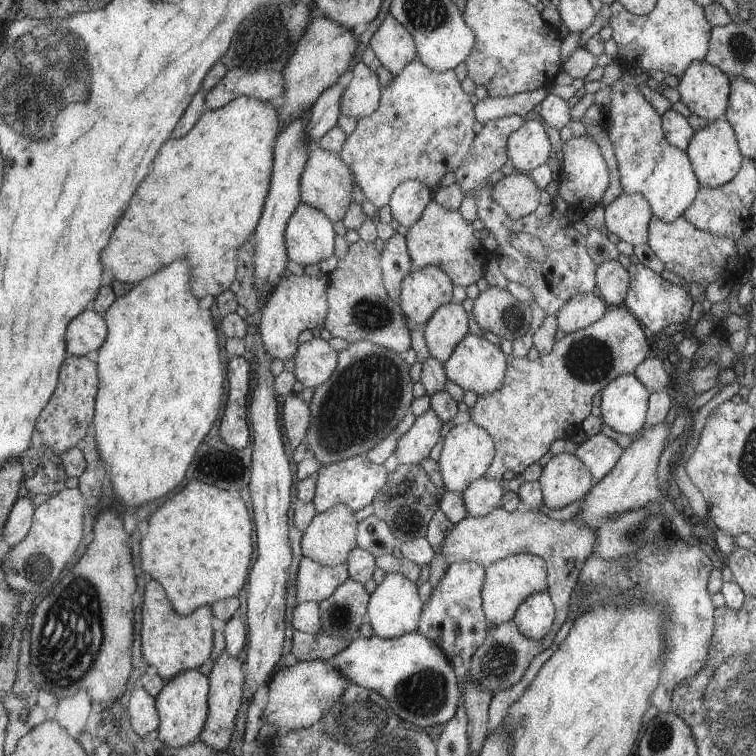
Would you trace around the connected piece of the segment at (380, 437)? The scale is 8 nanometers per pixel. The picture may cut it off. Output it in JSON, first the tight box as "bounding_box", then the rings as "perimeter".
{"bounding_box":[305,340,414,466],"perimeter":[[[370,340],[349,343],[339,353],[336,372],[316,387],[310,401],[312,422],[306,432],[305,443],[308,455],[328,466],[364,455],[388,438],[408,414],[410,402],[414,400],[409,370],[410,365],[394,350]]]}

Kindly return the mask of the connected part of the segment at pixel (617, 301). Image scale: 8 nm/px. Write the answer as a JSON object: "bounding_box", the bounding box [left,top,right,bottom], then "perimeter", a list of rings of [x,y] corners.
{"bounding_box":[597,260,632,307],"perimeter":[[[616,260],[600,264],[597,270],[598,290],[609,307],[620,307],[628,296],[628,284],[632,279],[628,270]]]}

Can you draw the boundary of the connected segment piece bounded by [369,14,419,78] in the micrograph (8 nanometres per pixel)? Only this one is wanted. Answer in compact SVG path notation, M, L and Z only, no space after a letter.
M386 16L378 30L373 34L369 46L375 52L382 66L398 76L414 60L418 59L417 44L413 35L398 22L394 16Z

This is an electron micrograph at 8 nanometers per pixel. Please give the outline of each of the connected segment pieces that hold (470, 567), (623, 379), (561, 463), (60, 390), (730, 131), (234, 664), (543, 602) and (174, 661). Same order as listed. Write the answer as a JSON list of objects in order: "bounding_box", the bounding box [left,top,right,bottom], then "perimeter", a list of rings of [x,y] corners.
[{"bounding_box":[417,562,486,664],"perimeter":[[[456,562],[451,564],[446,574],[442,576],[442,580],[438,582],[438,586],[432,587],[432,594],[430,599],[426,603],[426,606],[422,608],[421,622],[418,624],[417,631],[437,643],[441,647],[442,652],[449,658],[452,663],[454,657],[460,657],[462,662],[467,664],[472,658],[472,655],[486,640],[486,616],[485,612],[482,612],[482,599],[484,593],[482,592],[482,582],[485,582],[485,566],[482,564],[476,564],[476,562]]]},{"bounding_box":[601,373,651,436],"perimeter":[[[634,373],[616,378],[601,390],[602,422],[628,436],[641,432],[649,412],[651,394]]]},{"bounding_box":[538,453,594,510],"perimeter":[[[567,453],[552,457],[543,467],[538,481],[544,504],[554,510],[580,501],[594,485],[589,467],[581,459]]]},{"bounding_box":[37,355,98,455],"perimeter":[[[68,355],[66,366],[59,370],[59,384],[56,385],[52,398],[40,412],[37,422],[38,434],[43,445],[50,448],[57,455],[68,452],[76,447],[80,440],[90,432],[95,417],[96,390],[98,390],[98,374],[96,364],[88,357]]]},{"bounding_box":[685,119,745,188],"perimeter":[[[717,119],[696,132],[685,151],[701,187],[718,188],[728,184],[741,172],[745,160],[737,143],[736,131],[726,119]]]},{"bounding_box":[200,650,244,750],"perimeter":[[[224,650],[218,658],[214,660],[209,678],[209,720],[205,722],[205,729],[202,730],[200,740],[213,747],[215,750],[226,750],[230,743],[230,738],[237,724],[236,714],[242,706],[242,682],[244,682],[244,672],[242,672],[242,662],[238,662],[234,656],[230,656]]]},{"bounding_box":[512,592,556,642],"perimeter":[[[540,592],[522,602],[512,621],[526,638],[536,642],[549,641],[554,632],[556,612],[553,597],[547,592]]]},{"bounding_box":[140,579,212,682],"perimeter":[[[148,579],[145,605],[140,611],[142,616],[142,654],[150,666],[156,666],[157,674],[168,682],[185,670],[199,669],[212,652],[212,610],[210,605],[201,606],[192,614],[180,615],[168,600],[161,583]]]}]

